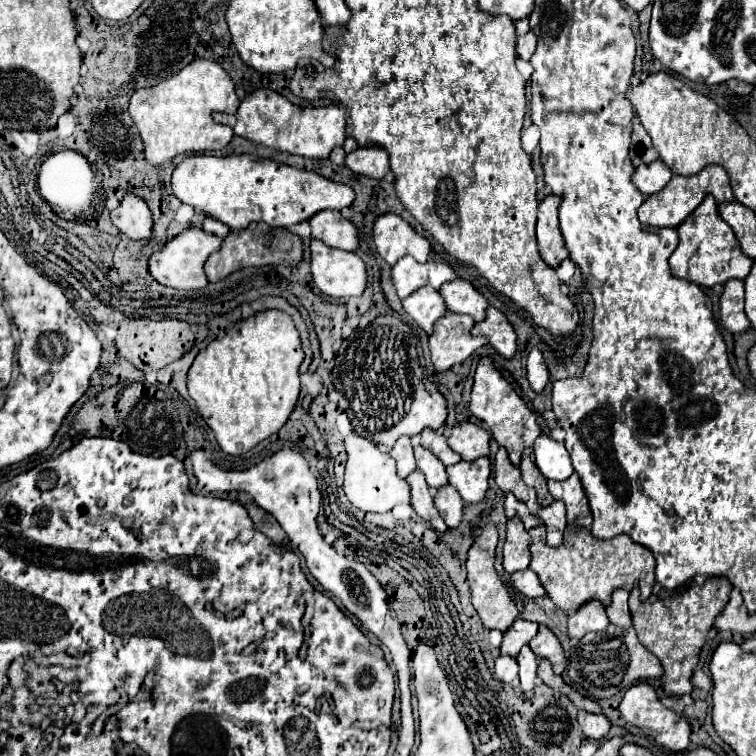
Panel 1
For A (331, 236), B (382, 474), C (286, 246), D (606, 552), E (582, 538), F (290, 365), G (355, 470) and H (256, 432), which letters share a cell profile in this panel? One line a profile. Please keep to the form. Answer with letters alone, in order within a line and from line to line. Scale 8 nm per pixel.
A
B G
C
D E
F H

